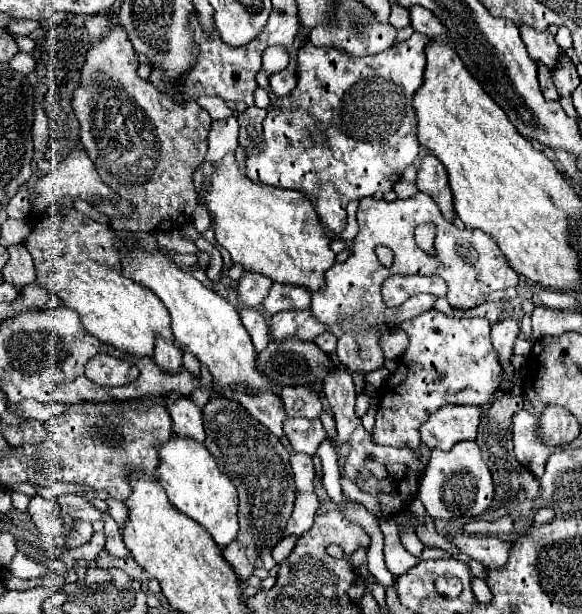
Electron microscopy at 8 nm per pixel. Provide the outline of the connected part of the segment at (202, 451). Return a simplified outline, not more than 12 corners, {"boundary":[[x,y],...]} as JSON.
{"boundary":[[172,436],[158,480],[220,548],[238,534],[238,492],[204,444]]}

